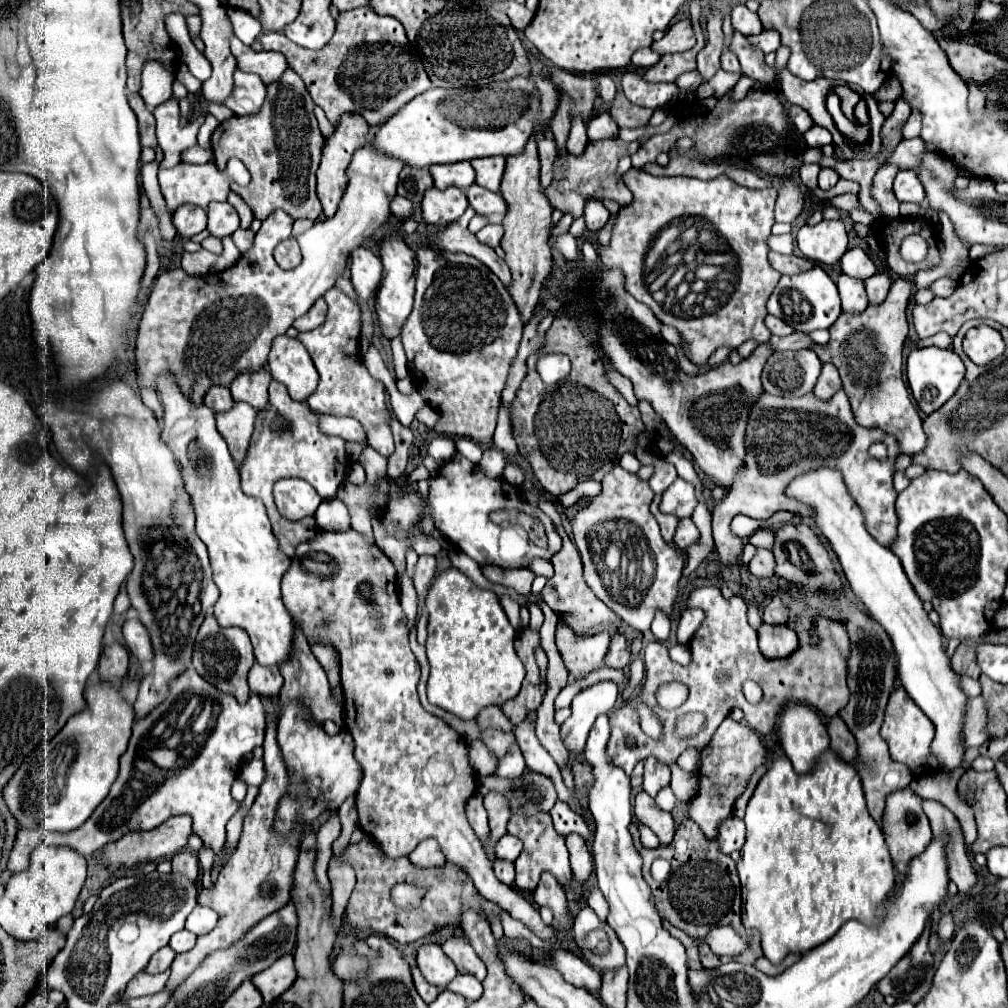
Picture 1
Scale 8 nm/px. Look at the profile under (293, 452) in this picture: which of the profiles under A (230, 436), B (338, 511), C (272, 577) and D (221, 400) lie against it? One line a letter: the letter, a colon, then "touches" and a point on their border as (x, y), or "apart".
A: touches (250, 438)
B: touches (316, 523)
C: touches (266, 513)
D: apart

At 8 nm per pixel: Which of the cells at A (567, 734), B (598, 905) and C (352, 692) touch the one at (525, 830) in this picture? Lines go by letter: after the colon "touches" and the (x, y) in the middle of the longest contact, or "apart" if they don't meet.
A: apart
B: apart
C: touches (520, 890)

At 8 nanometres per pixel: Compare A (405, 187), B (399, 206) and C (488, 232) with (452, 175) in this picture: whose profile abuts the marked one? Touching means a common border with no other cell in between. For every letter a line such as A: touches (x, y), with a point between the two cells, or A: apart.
A: touches (432, 177)
B: apart
C: apart

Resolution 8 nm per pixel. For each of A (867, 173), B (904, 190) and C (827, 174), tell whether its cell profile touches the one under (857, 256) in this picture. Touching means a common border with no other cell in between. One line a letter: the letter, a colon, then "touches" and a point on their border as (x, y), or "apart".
A: apart
B: apart
C: apart

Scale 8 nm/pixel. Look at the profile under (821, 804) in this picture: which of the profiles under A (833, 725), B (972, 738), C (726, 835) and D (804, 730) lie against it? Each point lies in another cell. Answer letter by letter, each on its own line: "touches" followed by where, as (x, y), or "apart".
A: touches (840, 757)
B: apart
C: touches (744, 834)
D: touches (794, 768)

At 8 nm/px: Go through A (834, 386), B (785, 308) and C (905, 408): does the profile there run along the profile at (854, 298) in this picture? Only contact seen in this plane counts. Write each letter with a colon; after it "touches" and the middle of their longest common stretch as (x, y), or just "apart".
A: apart
B: touches (839, 296)
C: touches (855, 312)

